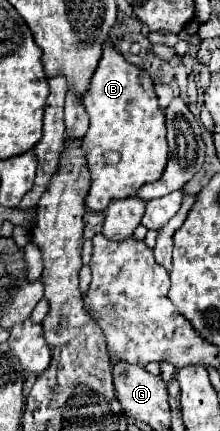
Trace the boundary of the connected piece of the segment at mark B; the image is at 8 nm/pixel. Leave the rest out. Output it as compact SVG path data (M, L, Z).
M112 45L104 47L82 105L90 117L82 151L92 179L84 203L92 211L104 211L112 199L134 197L142 185L162 175L168 161L164 113L158 107L154 83L148 73L130 65Z

